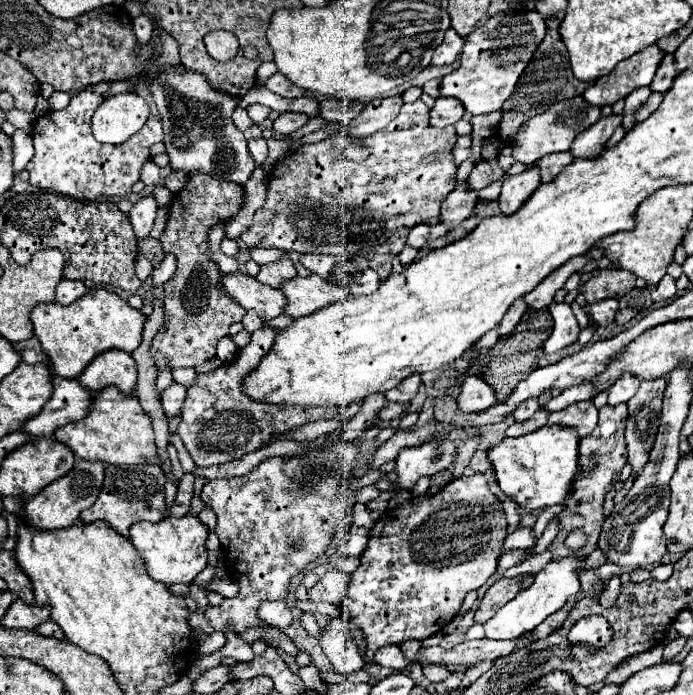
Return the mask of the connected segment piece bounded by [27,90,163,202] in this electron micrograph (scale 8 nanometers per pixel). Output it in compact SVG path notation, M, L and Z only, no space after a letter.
M81 90L81 92L73 94L67 108L49 110L47 114L43 114L35 120L35 124L33 124L35 156L27 164L29 182L35 188L59 192L59 194L65 194L65 196L71 196L71 198L83 200L83 202L89 202L89 200L95 202L101 196L127 196L131 192L131 186L139 180L139 172L141 172L143 164L151 158L149 148L163 140L163 130L161 130L163 126L161 126L161 120L151 114L149 120L145 122L145 126L137 134L133 134L125 144L101 144L91 134L91 118L103 101L103 96L89 92L89 90Z

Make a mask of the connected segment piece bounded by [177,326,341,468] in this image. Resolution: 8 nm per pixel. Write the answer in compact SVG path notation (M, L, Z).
M261 328L253 332L251 342L239 350L237 358L229 364L223 364L213 374L197 374L197 380L187 390L187 398L181 412L181 422L177 428L177 434L181 436L185 448L189 450L191 458L197 466L213 466L223 464L241 458L243 454L249 454L253 450L259 450L261 446L269 444L271 440L277 440L307 422L325 420L325 418L337 418L341 414L341 408L337 406L287 406L287 404L265 404L259 400L253 400L243 390L243 380L259 366L263 356L271 350L275 336L279 334L279 328Z

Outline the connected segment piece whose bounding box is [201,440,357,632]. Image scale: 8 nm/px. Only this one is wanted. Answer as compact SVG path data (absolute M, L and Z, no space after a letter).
M339 440L325 448L313 448L307 454L293 458L269 458L263 460L253 472L241 478L219 478L211 480L201 490L201 500L209 504L217 514L215 534L223 546L223 554L227 556L226 569L235 570L235 580L239 584L239 594L235 598L223 600L221 606L207 606L203 616L209 620L213 630L225 630L227 624L235 632L243 632L247 626L263 626L259 624L257 608L261 600L283 600L289 590L289 582L295 574L299 574L309 562L317 560L329 546L333 534L337 532L337 518L345 510L347 490L343 482L349 478L355 468L357 448L353 442Z

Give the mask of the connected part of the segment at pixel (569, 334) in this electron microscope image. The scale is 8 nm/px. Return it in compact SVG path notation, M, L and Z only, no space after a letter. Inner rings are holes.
M551 302L549 304L549 312L551 312L555 324L553 324L551 336L543 344L545 354L553 354L553 352L573 344L577 340L577 334L581 332L581 328L579 328L579 324L577 324L569 304L565 304L565 302Z

